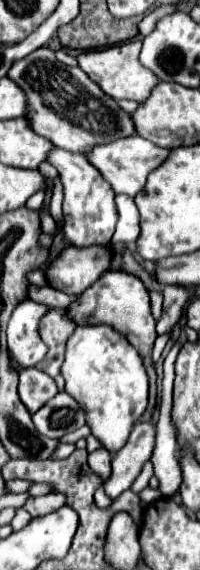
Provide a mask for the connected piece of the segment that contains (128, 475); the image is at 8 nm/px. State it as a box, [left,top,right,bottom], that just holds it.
[104,422,154,500]

